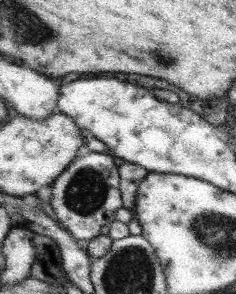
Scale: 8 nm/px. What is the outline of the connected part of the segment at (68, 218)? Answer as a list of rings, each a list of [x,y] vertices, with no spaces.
[[[90,152],[72,161],[52,183],[49,204],[57,222],[79,243],[84,244],[100,235],[100,228],[114,220],[114,213],[122,207],[119,191],[119,172],[108,154]]]

